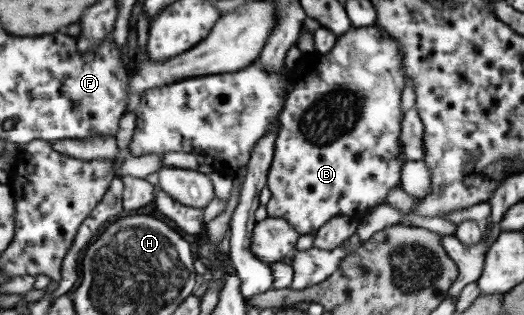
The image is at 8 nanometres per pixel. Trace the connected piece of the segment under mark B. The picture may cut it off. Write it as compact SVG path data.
M370 25L365 27L354 27L346 34L338 37L334 48L328 54L313 55L312 57L302 58L290 72L290 77L294 81L292 90L287 94L285 107L282 109L280 118L280 128L275 144L275 155L269 172L267 182L271 191L271 197L266 204L270 217L285 218L298 230L301 235L315 235L334 217L348 216L358 217L363 214L370 214L376 207L386 205L387 192L390 192L394 186L401 188L401 170L403 164L408 160L407 154L403 150L399 136L402 132L402 122L407 112L402 112L402 90L406 86L406 50L387 30L379 26Z

